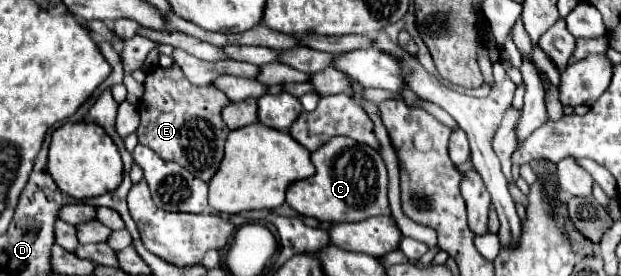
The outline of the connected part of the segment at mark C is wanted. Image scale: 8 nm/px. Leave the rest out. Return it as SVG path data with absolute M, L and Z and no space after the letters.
M334 136L328 142L322 144L322 148L312 152L312 164L316 168L316 174L306 178L306 180L296 180L294 184L288 186L286 190L286 202L302 216L314 216L320 222L358 222L358 220L366 220L370 216L378 216L378 214L390 214L388 208L388 174L386 174L386 166L380 158L380 154L368 146L368 144L360 144L348 136Z

